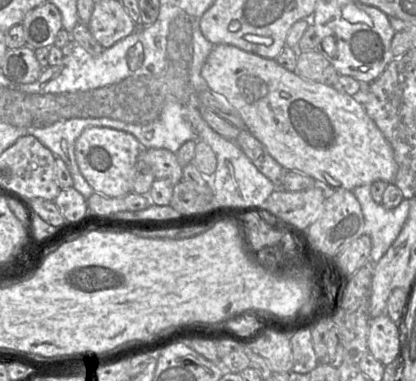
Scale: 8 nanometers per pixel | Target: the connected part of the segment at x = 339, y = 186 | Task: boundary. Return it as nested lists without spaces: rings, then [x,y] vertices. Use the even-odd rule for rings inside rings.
[[[227,44],[214,46],[201,69],[201,76],[211,91],[224,96],[237,110],[246,129],[284,169],[312,177],[326,192],[353,191],[375,181],[394,182],[398,166],[393,149],[354,97],[321,82],[308,81],[285,69],[275,59],[266,59]]]

